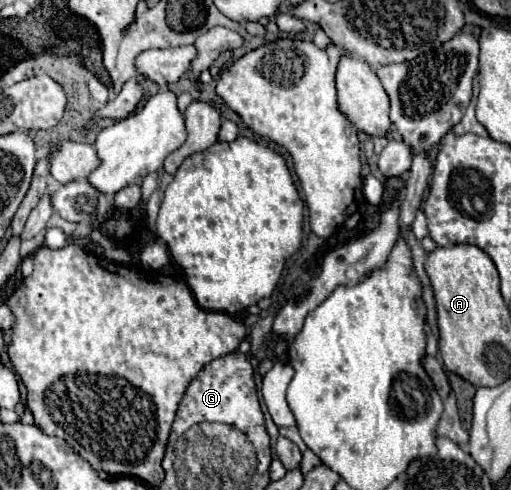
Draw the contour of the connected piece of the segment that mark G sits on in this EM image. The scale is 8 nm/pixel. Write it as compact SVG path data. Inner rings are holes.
M231 353L231 355L225 355L225 357L211 361L199 373L199 377L189 385L189 389L179 405L177 419L173 423L169 447L179 439L179 435L183 435L187 429L191 429L193 425L203 423L203 421L235 425L239 431L243 431L247 435L249 441L253 441L259 463L267 463L267 465L271 463L269 437L267 437L265 427L263 427L263 413L261 413L261 407L257 401L253 369L243 353Z

